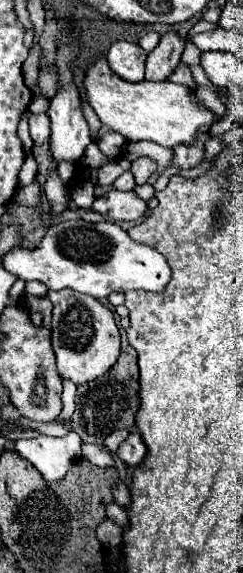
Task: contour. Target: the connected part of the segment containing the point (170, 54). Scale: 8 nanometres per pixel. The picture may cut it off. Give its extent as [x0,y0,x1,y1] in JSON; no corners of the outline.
[145,32,185,82]

